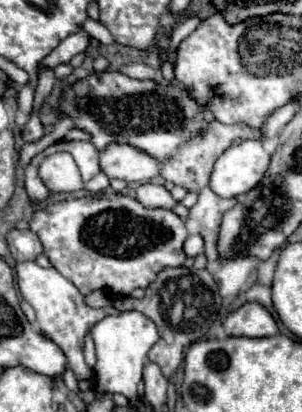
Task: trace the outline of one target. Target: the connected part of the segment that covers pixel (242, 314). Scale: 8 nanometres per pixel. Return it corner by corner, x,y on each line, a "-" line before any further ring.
246,303
226,317
224,331
228,337
272,337
278,325
262,305

